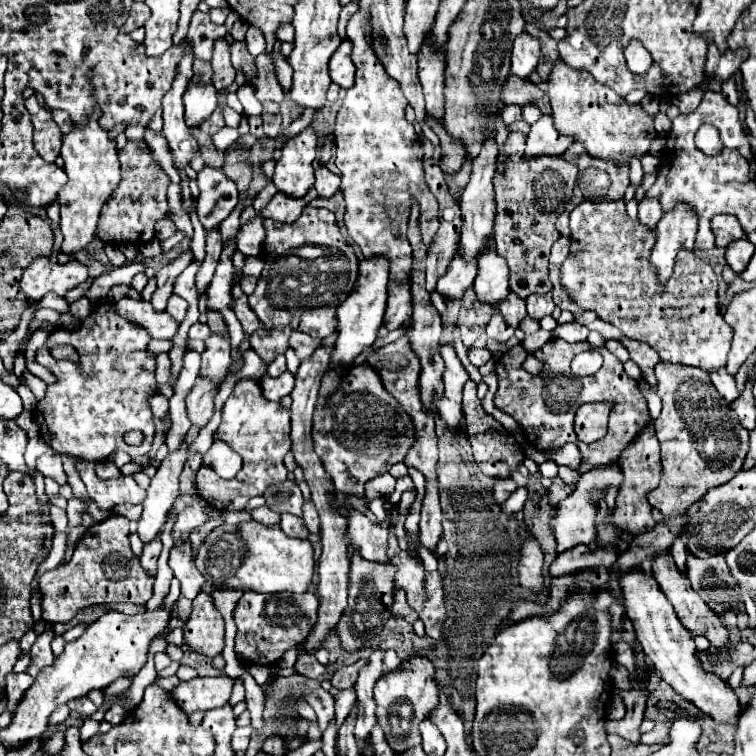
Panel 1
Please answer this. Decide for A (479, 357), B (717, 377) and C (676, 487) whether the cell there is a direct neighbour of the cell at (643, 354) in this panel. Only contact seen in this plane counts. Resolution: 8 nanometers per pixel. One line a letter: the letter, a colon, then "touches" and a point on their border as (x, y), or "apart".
A: apart
B: apart
C: touches (655, 375)

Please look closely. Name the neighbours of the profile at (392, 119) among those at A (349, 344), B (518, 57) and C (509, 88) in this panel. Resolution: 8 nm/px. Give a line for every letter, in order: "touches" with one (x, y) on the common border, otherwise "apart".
A: touches (386, 257)
B: apart
C: apart

